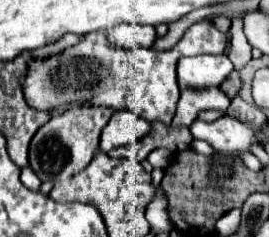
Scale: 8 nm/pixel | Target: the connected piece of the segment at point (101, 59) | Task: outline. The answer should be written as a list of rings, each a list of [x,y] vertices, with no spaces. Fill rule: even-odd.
[[[203,19],[191,25],[179,43],[169,51],[157,49],[121,49],[115,47],[105,31],[87,33],[81,41],[53,57],[47,59],[31,59],[27,63],[27,75],[23,79],[23,97],[27,105],[37,111],[55,111],[63,113],[69,111],[75,103],[77,105],[103,105],[111,107],[113,111],[131,111],[145,121],[163,121],[171,123],[177,101],[177,75],[175,67],[181,57],[187,55],[221,55],[227,49],[227,35],[221,33],[211,19]]]

